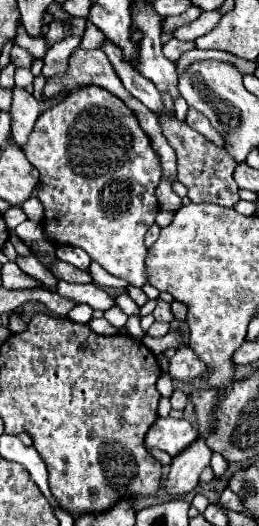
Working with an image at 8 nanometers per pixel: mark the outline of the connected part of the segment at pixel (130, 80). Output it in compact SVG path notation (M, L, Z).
M104 38L102 50L104 50L104 54L110 58L112 66L116 68L116 74L118 74L118 78L124 82L124 88L126 88L132 96L136 96L144 106L148 106L154 114L164 114L166 108L164 108L162 96L160 96L160 92L156 90L156 86L152 86L152 82L148 82L134 66L128 66L128 62L122 60L118 46Z

